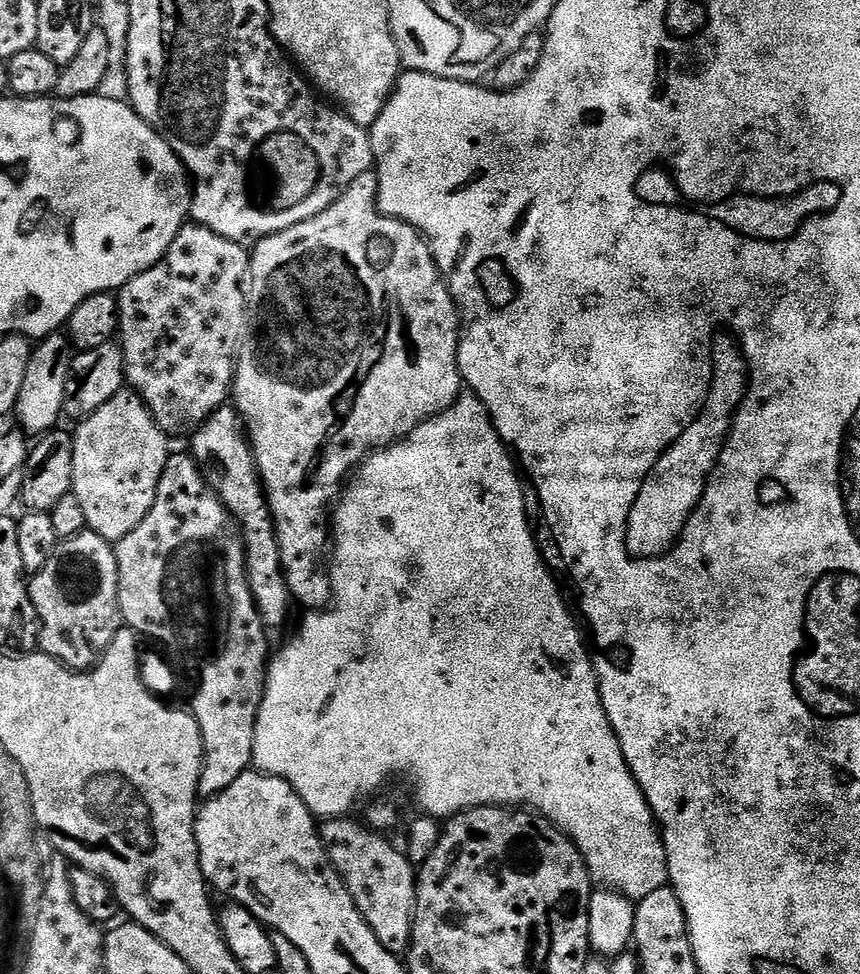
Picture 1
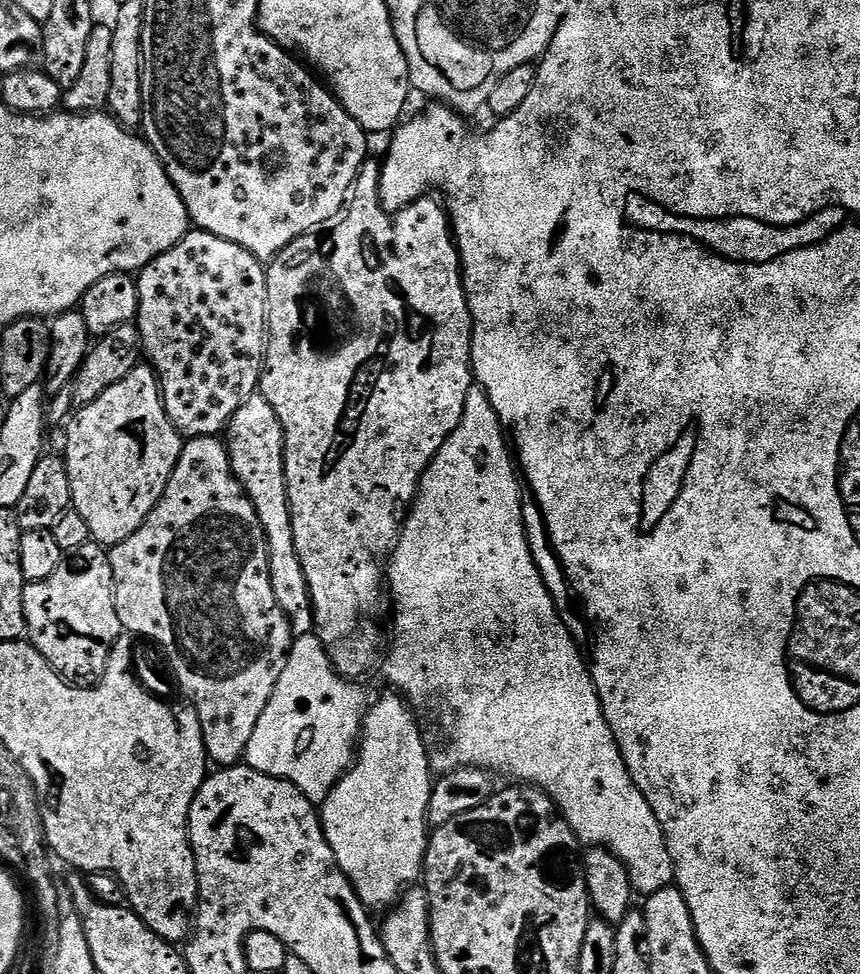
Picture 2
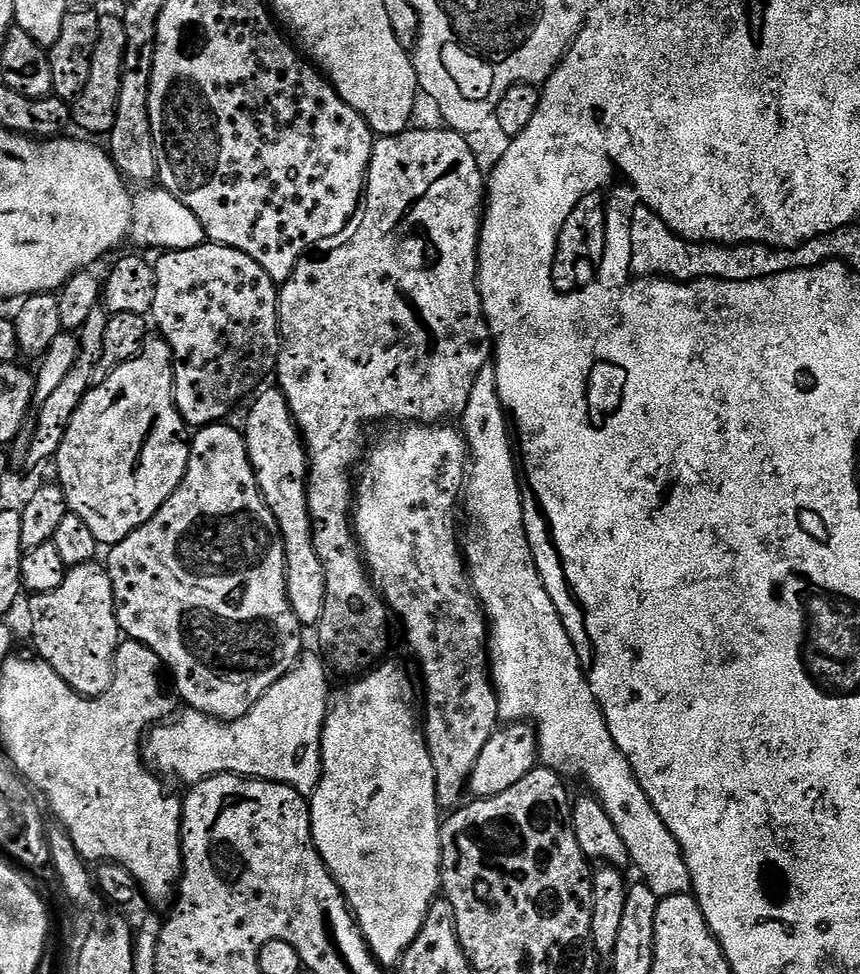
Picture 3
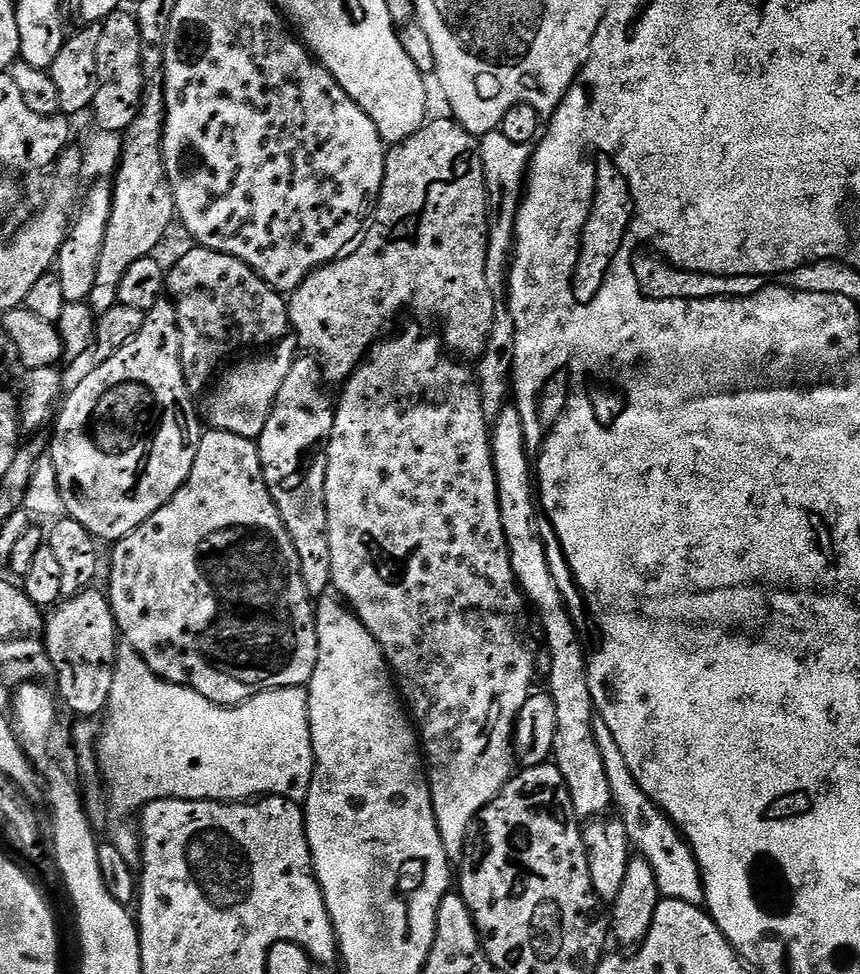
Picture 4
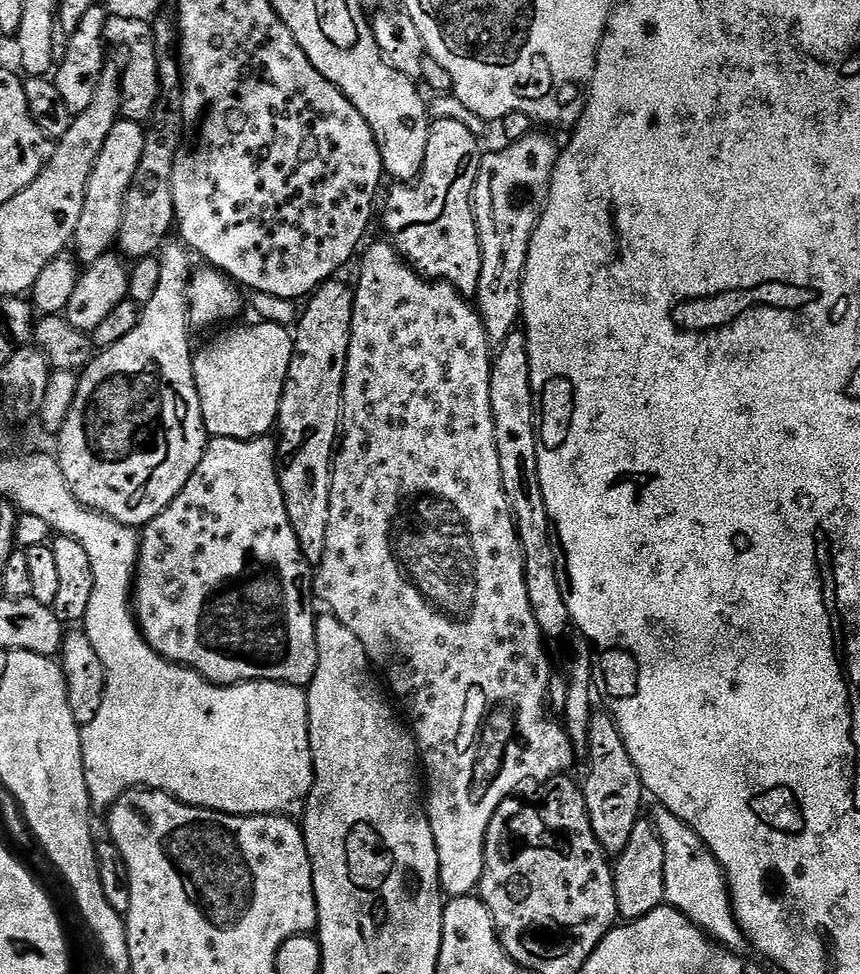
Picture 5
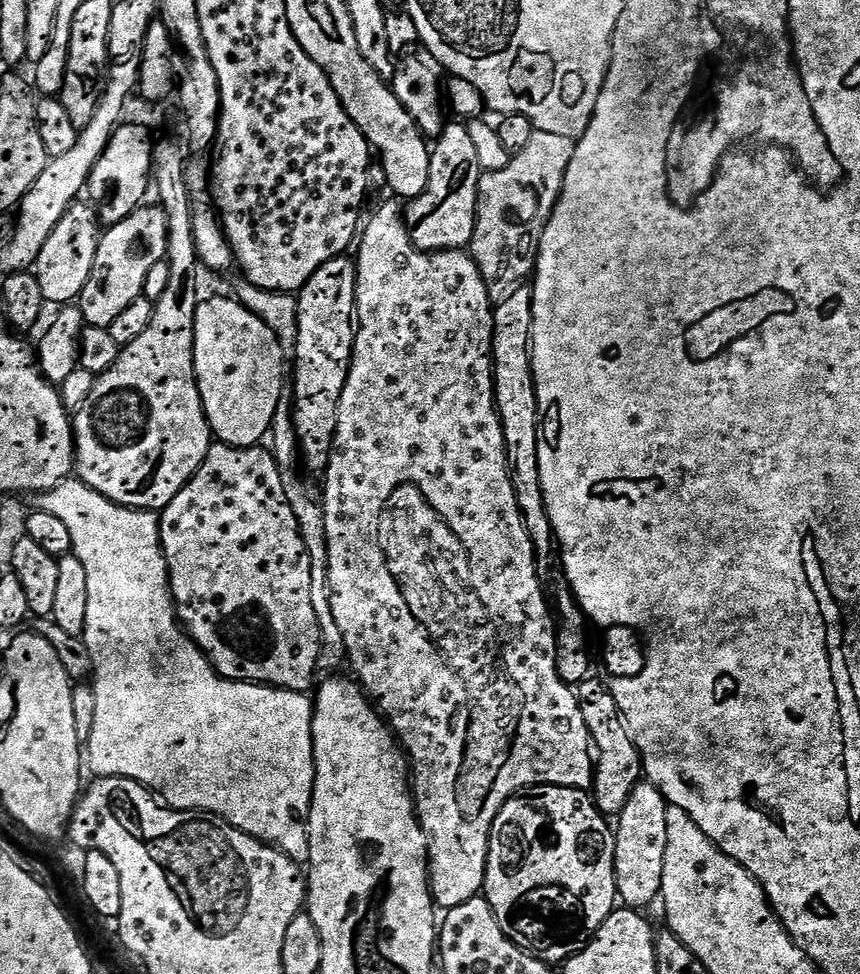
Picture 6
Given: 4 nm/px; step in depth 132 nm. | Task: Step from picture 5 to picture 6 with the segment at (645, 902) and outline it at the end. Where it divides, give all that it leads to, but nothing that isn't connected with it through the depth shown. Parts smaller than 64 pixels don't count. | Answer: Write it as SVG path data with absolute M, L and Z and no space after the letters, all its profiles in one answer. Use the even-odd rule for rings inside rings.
M641 782L621 810L614 824L616 849L616 895L621 905L633 910L644 910L647 904L661 899L662 866L666 858L666 826L670 822L668 799L653 784Z

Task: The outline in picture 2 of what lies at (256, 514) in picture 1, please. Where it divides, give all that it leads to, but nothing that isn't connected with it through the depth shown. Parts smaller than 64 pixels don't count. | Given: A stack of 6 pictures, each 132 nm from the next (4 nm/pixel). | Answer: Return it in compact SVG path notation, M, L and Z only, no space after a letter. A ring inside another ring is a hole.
M257 394L246 398L246 402L234 410L234 418L230 418L226 429L226 447L232 473L250 498L254 510L258 510L258 522L264 527L272 588L278 594L307 593L302 562L298 562L298 550L294 550L294 526L284 473L284 431L282 422L278 422L278 414L274 414L274 406L270 406L264 396Z

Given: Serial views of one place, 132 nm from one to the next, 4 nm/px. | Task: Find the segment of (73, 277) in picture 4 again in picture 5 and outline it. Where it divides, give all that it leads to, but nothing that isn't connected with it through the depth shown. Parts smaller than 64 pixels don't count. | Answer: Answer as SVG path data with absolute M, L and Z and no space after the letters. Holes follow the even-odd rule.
M120 118L110 130L102 151L95 160L94 170L87 180L86 202L82 202L82 215L78 217L78 230L72 244L74 256L81 265L98 262L98 258L117 247L119 230L122 226L124 199L130 189L133 176L137 173L144 150L146 132L143 125Z

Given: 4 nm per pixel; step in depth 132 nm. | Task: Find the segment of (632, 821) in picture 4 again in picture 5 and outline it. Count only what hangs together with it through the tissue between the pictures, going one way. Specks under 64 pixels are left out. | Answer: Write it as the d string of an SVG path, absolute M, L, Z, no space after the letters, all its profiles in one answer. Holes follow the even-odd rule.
M659 806L653 807L650 819L656 825L656 832L662 838L662 846L666 854L666 870L664 871L664 899L690 922L694 922L717 944L729 949L739 949L739 944L745 943L740 923L732 912L732 896L728 893L728 880L714 854L670 810Z

